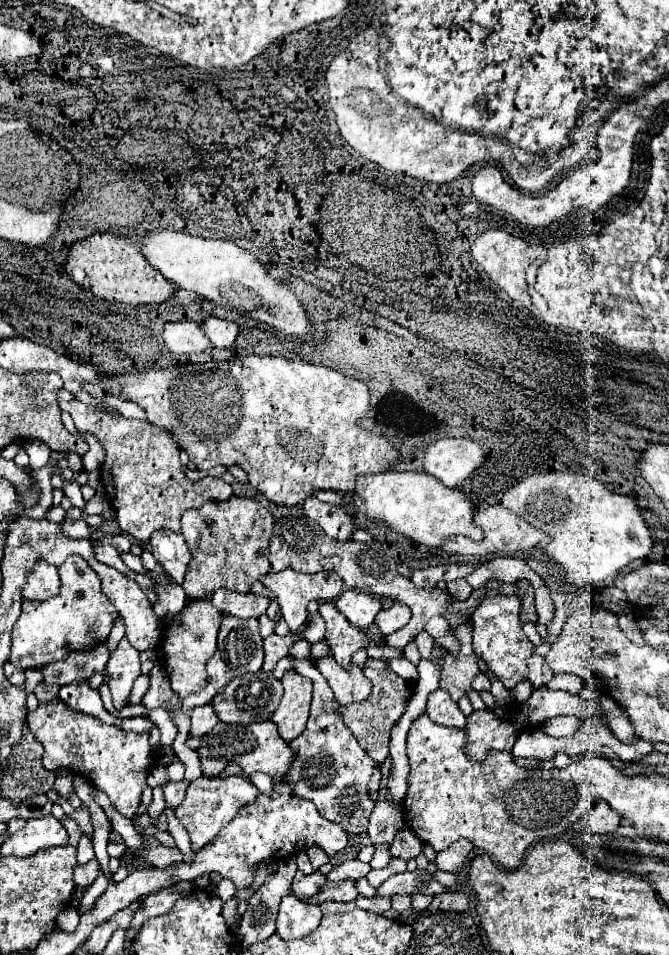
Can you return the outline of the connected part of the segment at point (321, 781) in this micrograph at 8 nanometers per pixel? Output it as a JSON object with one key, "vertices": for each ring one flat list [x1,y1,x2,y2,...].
{"vertices":[[293,658,293,669,313,682,313,693,306,728,297,738,297,744,291,744,291,750,297,752,297,760,293,760,283,782,293,786,295,796,309,798,321,816,337,822,345,832,363,834,379,794,381,768,365,754,365,750,361,750,351,730,335,714,337,700,312,662]]}

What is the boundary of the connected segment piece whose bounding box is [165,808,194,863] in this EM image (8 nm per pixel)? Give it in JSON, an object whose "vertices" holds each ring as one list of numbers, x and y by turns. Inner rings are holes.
{"vertices":[[167,808,167,810,165,810,165,814,167,814,169,833,174,838,176,846,183,852,183,862,192,862,194,853,190,847,187,831,184,826,181,826,181,822,177,820,177,816,175,816,175,812,173,812,171,808]]}

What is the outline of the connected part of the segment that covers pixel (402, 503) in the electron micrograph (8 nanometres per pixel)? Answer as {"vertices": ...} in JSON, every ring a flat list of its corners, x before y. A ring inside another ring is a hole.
{"vertices":[[381,472,357,478,355,506,373,520,383,520,389,528,425,546,443,546,451,536,463,534,481,540,483,530,473,522,475,504,461,488,447,488,437,478,423,472]]}

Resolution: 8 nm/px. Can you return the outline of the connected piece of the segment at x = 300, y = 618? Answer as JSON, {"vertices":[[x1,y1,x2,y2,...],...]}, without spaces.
{"vertices":[[285,568,281,572,269,572,263,578,263,586,277,596,279,606,281,606,281,614,283,614,283,620,295,632,305,622,307,604,311,600,317,600,317,602,335,600,341,594,343,582,341,582,341,576,335,574,335,572,331,572,331,570,321,570,321,572,315,572,315,574,303,574,303,572,297,572,293,568]]}

